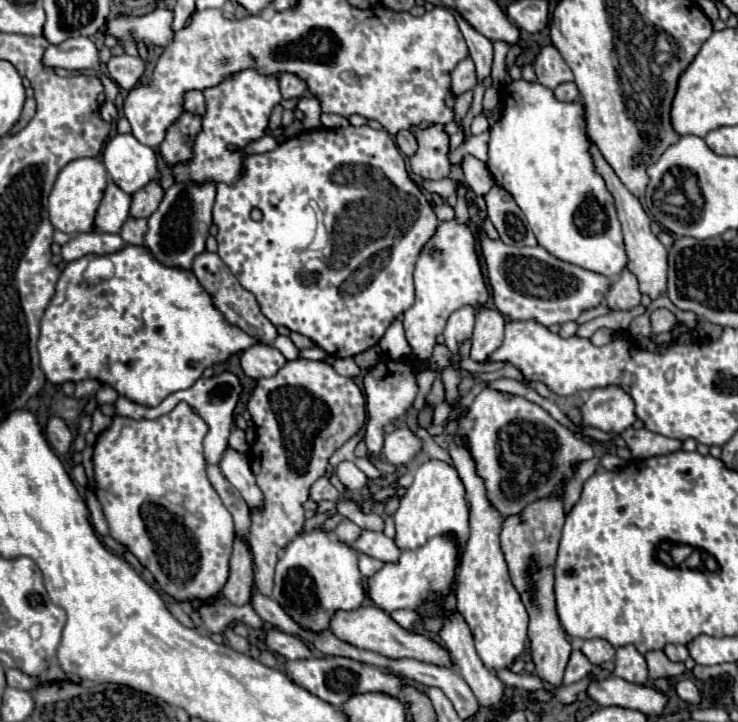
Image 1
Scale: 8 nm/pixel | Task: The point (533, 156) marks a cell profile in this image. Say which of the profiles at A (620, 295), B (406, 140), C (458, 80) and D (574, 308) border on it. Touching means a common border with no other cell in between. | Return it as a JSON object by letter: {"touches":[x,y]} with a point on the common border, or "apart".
{"A":{"touches":[618,274]},"B":"apart","C":"apart","D":{"touches":[571,263]}}

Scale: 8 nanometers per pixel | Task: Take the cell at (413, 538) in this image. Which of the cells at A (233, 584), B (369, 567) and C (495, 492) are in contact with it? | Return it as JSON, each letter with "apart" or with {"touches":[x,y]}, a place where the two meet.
{"A":"apart","B":"apart","C":"apart"}

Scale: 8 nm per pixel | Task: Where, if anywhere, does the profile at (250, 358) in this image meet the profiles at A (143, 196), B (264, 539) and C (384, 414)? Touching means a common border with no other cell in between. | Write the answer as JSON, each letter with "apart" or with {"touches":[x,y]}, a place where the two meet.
{"A":"apart","B":{"touches":[273,374]},"C":"apart"}

